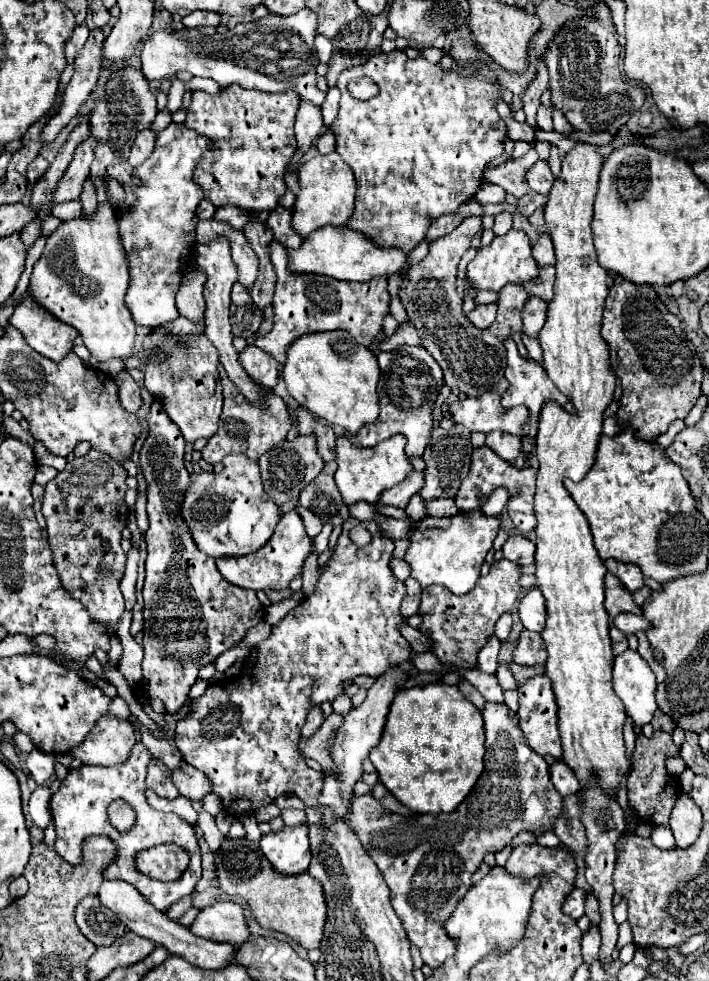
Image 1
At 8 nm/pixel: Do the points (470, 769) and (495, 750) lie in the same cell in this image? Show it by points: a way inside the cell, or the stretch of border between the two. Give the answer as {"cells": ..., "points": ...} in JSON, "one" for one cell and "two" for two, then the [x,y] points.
{"cells":"two","points":[[440,815],[457,810],[458,806],[466,799],[466,796],[474,789],[476,782],[484,771],[486,749],[482,711]]}

